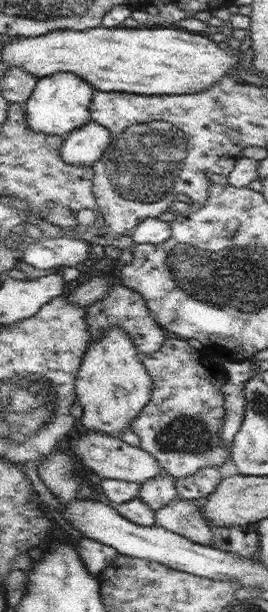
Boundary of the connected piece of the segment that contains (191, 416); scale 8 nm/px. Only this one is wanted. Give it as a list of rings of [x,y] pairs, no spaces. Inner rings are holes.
[[[167,338],[153,353],[142,355],[141,360],[152,377],[152,394],[147,405],[133,418],[130,428],[139,436],[140,448],[157,460],[161,469],[174,479],[189,477],[203,467],[221,467],[231,457],[221,437],[224,423],[224,383],[227,372],[223,364],[214,361],[205,351],[191,347],[187,339]]]

